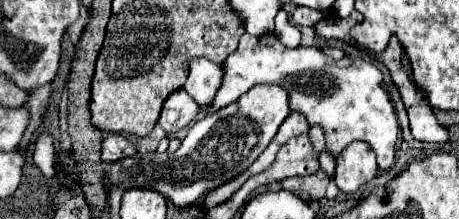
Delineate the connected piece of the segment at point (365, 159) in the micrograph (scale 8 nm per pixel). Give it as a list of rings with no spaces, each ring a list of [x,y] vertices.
[[[352,142],[336,158],[334,180],[342,192],[356,192],[360,186],[368,184],[378,172],[376,154],[368,142]]]

